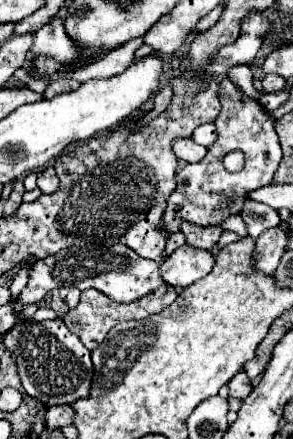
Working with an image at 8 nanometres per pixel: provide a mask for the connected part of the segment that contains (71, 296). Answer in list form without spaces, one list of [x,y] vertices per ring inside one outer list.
[[[63,286],[59,289],[61,297],[65,300],[66,304],[69,304],[69,308],[77,306],[79,302],[79,290],[74,286]]]

